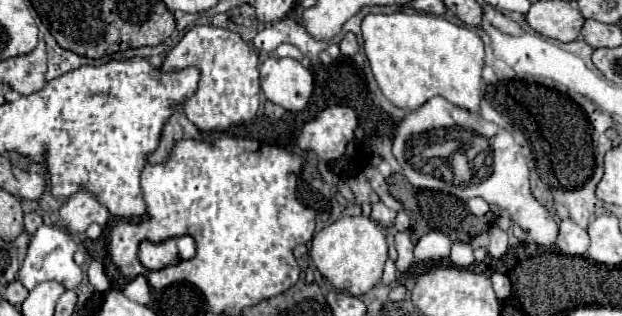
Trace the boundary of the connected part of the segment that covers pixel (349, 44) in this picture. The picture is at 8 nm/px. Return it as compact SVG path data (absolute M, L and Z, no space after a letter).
M348 33L342 43L340 43L340 51L348 57L354 57L358 53L358 43L356 43L356 35L354 33Z

